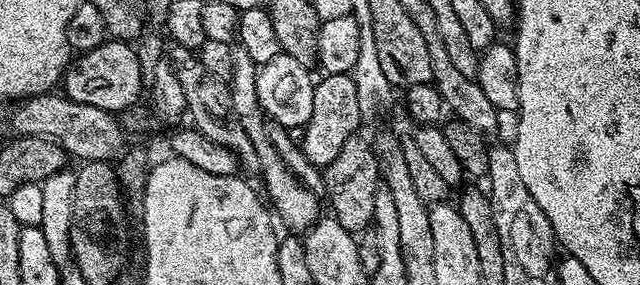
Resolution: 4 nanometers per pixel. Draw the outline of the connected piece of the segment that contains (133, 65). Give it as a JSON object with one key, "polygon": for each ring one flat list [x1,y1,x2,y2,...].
{"polygon":[[106,39,101,45,82,52,77,58,65,70,63,78,63,93,70,101,87,103,87,107,99,107,114,115,138,104,140,97,137,96,143,93,143,88,137,50,130,42]]}

